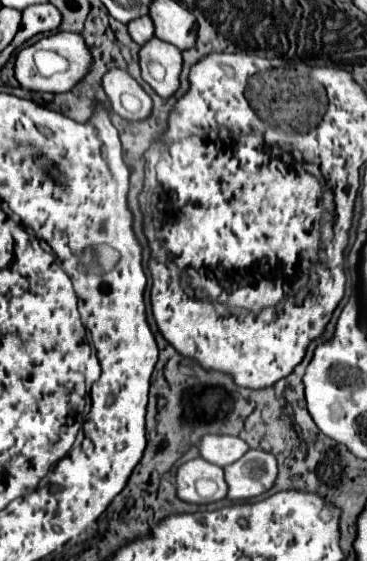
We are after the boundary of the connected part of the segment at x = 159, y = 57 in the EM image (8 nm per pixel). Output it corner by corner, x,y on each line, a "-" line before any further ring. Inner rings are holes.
149,40
149,44
139,50
141,78
161,96
169,98
179,88
181,74
181,52
173,44
163,40

